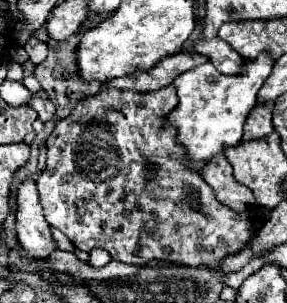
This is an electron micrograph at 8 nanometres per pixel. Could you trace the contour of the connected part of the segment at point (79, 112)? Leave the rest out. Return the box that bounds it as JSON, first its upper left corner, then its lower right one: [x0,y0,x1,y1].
[37,86,263,270]

